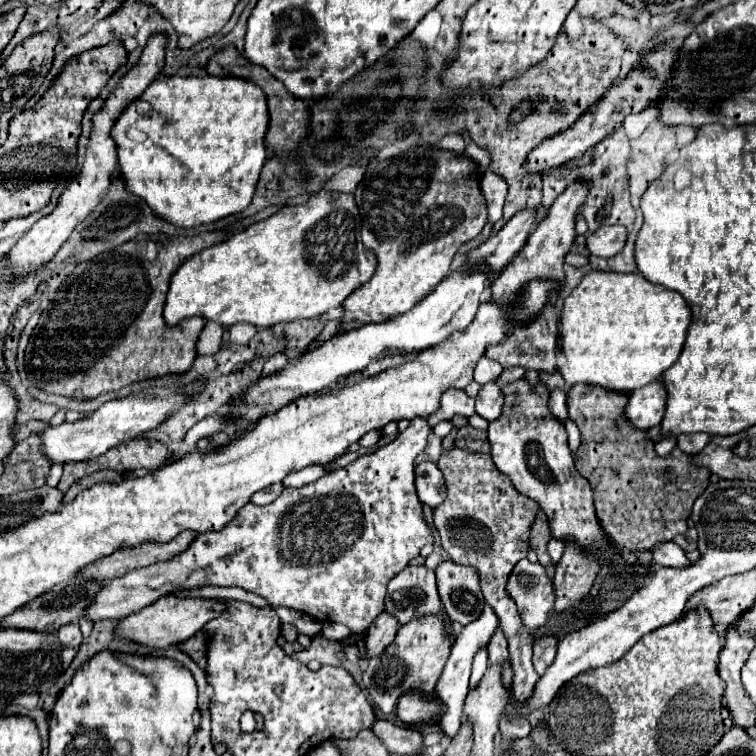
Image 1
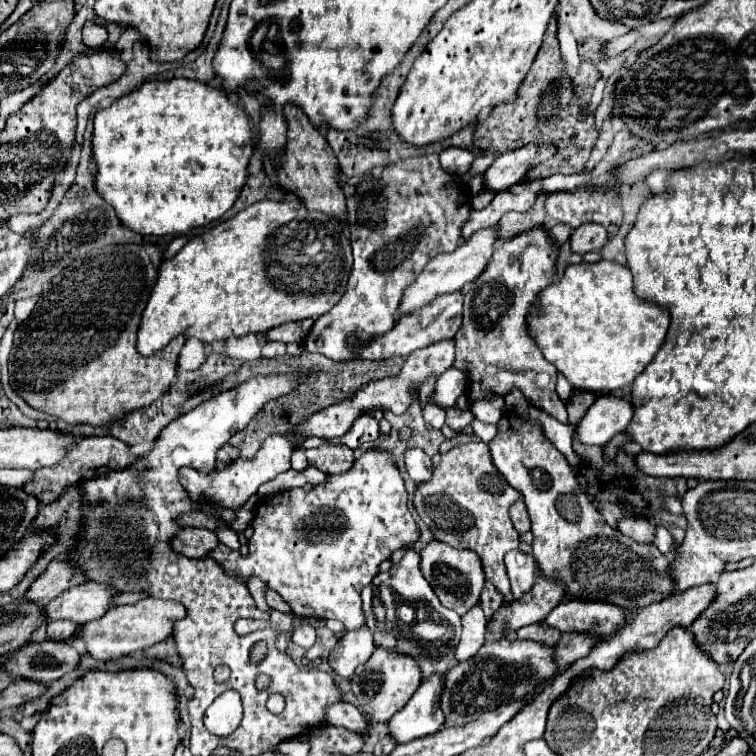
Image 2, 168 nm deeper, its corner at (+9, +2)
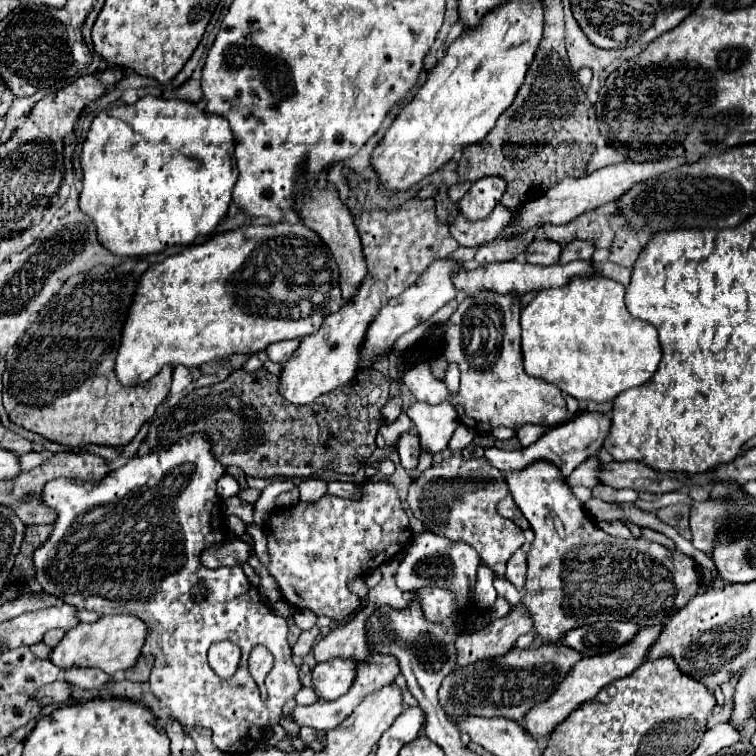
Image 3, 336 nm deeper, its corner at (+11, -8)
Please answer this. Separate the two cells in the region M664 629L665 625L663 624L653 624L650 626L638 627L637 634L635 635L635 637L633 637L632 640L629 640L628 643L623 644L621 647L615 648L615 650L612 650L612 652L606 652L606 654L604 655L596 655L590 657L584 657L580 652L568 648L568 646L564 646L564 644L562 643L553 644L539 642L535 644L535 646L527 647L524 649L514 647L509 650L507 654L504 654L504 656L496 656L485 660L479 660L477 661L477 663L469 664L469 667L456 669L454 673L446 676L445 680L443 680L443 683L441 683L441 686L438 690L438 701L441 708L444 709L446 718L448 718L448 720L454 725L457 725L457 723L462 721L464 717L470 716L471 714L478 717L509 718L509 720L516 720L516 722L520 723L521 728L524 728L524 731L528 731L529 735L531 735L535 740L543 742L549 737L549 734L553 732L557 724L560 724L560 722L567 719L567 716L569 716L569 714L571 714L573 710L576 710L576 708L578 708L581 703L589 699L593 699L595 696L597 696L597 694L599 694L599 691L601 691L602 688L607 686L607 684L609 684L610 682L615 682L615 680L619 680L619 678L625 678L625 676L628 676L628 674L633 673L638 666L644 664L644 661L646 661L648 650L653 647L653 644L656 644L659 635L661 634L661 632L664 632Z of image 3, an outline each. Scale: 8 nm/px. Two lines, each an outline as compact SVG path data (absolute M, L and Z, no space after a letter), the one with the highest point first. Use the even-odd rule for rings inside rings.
M653 624L650 626L638 627L637 634L628 643L623 644L621 647L615 648L612 652L606 652L604 655L596 655L590 657L583 657L577 664L575 664L568 676L557 687L556 692L549 696L548 700L533 706L527 714L520 720L521 728L528 731L535 740L545 741L557 724L567 719L567 716L576 710L581 703L593 699L602 688L607 686L610 682L615 682L619 678L625 678L637 669L638 666L644 664L648 650L656 644L656 641L664 632L665 625Z
M539 642L524 649L514 647L504 656L479 660L446 676L438 690L438 701L446 718L454 725L471 714L509 718L520 723L533 706L548 700L556 692L565 676L583 657L562 643Z

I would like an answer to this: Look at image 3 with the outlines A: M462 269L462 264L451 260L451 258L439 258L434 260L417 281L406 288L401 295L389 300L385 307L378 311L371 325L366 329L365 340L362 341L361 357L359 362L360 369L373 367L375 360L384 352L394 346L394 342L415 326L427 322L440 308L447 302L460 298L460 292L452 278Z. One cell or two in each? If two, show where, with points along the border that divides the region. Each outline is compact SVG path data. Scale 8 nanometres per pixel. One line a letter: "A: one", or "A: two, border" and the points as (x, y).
A: one

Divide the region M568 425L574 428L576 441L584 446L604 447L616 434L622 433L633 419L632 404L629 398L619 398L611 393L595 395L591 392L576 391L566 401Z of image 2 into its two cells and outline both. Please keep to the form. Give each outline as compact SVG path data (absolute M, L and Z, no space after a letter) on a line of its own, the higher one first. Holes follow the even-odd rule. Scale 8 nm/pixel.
M576 391L572 397L566 401L566 409L568 412L568 425L572 428L576 427L576 423L587 412L588 406L595 401L596 395L591 392Z
M611 393L596 395L595 401L576 423L576 441L584 446L604 447L627 428L631 419L633 410L629 398L619 398Z

